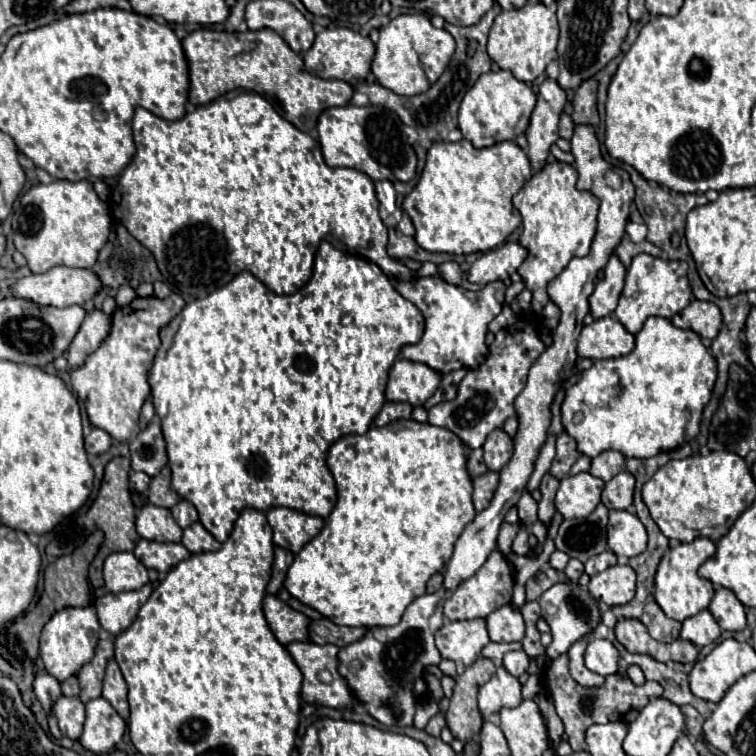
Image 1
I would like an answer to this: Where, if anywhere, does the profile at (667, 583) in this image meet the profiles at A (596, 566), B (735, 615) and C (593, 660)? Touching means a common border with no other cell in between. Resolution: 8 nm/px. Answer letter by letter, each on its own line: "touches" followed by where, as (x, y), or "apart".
A: apart
B: touches (712, 597)
C: apart

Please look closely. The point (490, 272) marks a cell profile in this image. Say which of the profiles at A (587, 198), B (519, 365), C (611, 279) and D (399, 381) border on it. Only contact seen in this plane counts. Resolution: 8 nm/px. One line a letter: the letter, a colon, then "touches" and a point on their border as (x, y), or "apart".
A: touches (526, 257)
B: apart
C: apart
D: apart

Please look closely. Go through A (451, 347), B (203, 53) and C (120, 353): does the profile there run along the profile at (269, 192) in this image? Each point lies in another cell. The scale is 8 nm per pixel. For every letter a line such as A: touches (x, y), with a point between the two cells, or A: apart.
A: touches (404, 280)
B: touches (276, 110)
C: touches (180, 293)

